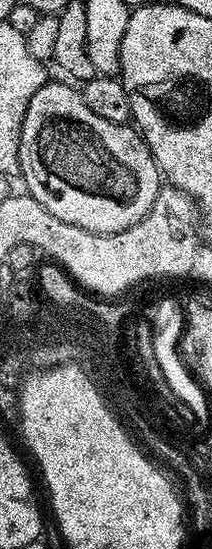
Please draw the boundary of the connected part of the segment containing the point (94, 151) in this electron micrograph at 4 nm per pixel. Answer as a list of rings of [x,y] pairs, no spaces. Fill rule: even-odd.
[[[46,80],[27,107],[19,135],[20,180],[25,180],[29,188],[26,189],[28,196],[43,203],[43,207],[47,207],[55,219],[83,227],[83,231],[118,233],[139,223],[139,219],[151,211],[155,195],[159,195],[163,188],[163,174],[157,168],[157,161],[151,155],[147,143],[132,124],[111,123],[95,115],[95,111],[83,103],[80,88],[61,81]]]

